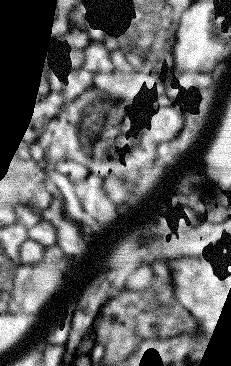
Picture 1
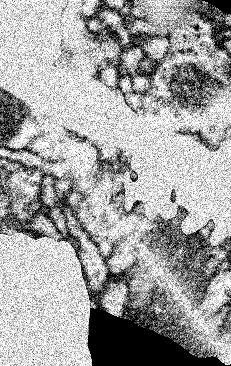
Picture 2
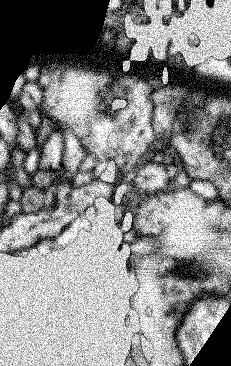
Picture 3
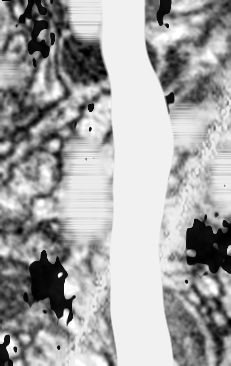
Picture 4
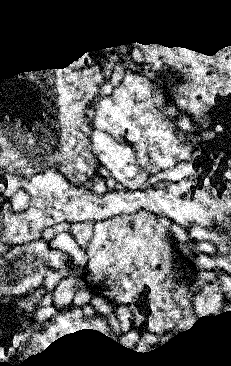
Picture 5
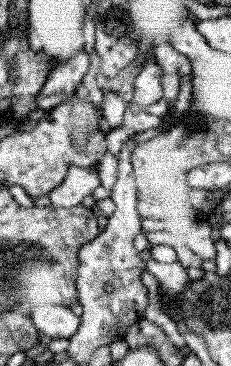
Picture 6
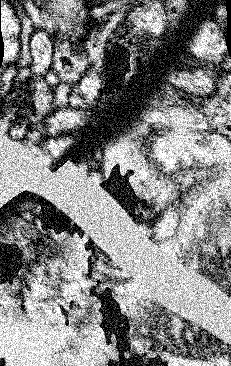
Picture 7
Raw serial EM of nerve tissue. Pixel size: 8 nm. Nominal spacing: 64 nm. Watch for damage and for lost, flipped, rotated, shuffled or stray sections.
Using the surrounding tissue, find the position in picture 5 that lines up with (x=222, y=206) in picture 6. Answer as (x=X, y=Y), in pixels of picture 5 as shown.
(x=113, y=304)

